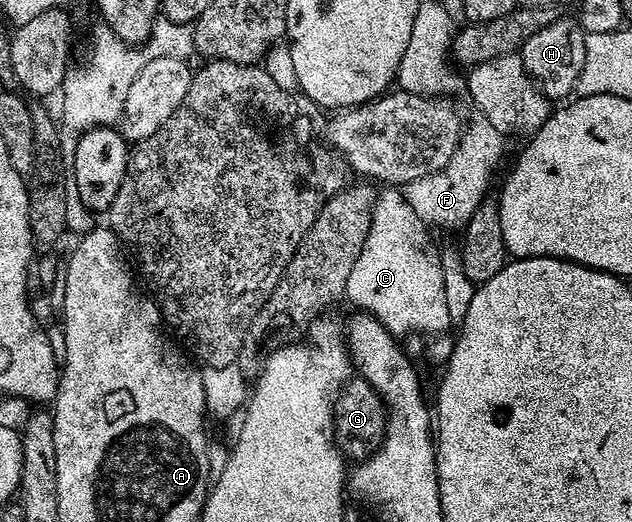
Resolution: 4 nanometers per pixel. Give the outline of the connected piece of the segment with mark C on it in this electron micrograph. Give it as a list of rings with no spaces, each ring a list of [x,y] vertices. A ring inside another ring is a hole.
[[[389,185],[377,191],[367,239],[363,241],[357,260],[351,265],[344,298],[350,299],[362,312],[375,316],[394,337],[413,335],[416,331],[425,331],[424,333],[446,331],[451,325],[443,285],[441,251],[433,248],[428,233],[430,232],[424,221],[415,215],[414,210],[404,199],[401,189]]]

